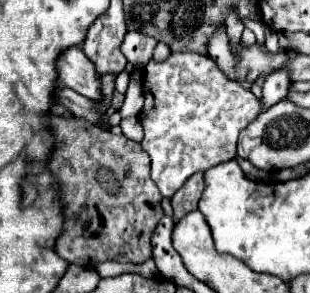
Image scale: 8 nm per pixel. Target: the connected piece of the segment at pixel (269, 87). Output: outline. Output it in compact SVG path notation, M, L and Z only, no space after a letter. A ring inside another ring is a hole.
M283 66L275 72L271 72L265 82L263 82L263 104L269 108L273 104L277 104L279 100L283 100L287 96L287 86L289 86L289 68Z

